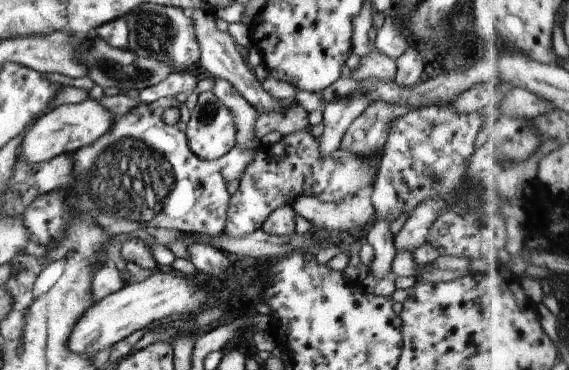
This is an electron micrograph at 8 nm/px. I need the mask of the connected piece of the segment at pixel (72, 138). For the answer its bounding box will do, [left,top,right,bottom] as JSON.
[16,98,115,164]

